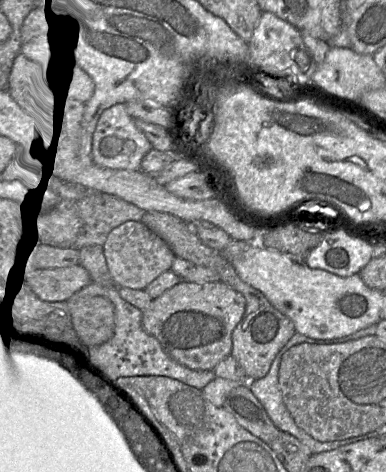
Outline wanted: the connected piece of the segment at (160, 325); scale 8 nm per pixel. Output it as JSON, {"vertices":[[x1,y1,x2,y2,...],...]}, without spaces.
{"vertices":[[180,280,142,311,142,329,157,339,170,358,193,370,214,370,231,354,232,333,245,313,244,296,227,284]]}

